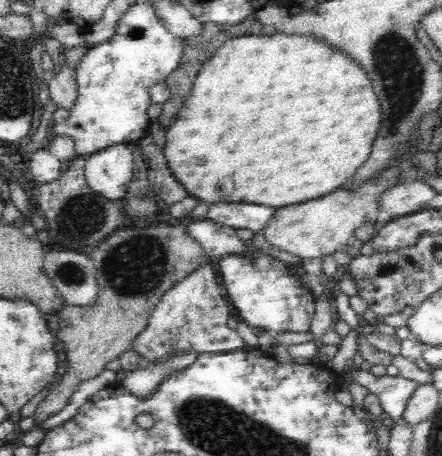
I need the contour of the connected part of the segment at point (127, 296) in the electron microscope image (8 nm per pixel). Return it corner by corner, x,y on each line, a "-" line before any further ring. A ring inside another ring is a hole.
182,223
169,226
169,224
143,224
135,228
121,228
109,234
103,242
90,253
97,267
97,302
93,306
64,305
59,310
56,339
64,344
64,354
67,356
68,367
57,386
42,400
34,412
35,420
40,423
53,414
57,414
69,402
69,397
81,382
95,378
107,368
111,360
119,358
127,349
131,348
134,338
137,338
150,319
151,313
156,309
160,298
172,289
181,279
191,274
197,267
205,262
205,251
200,242
193,239

